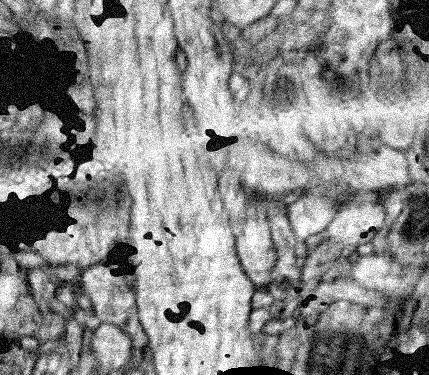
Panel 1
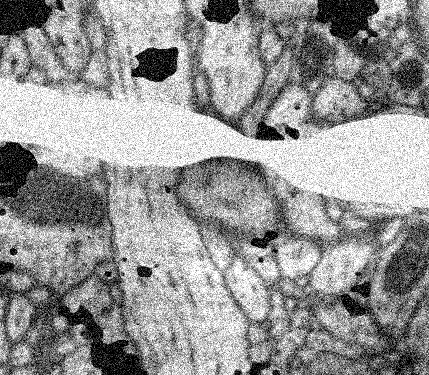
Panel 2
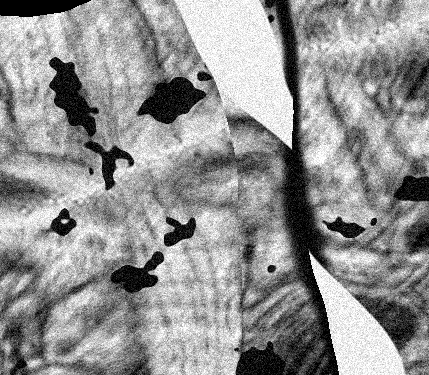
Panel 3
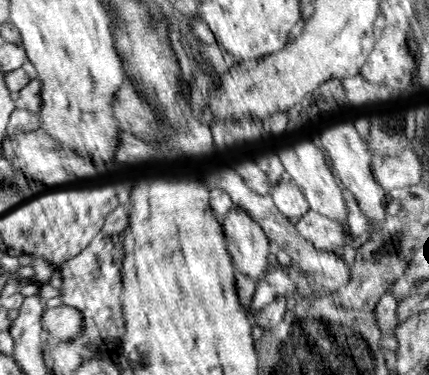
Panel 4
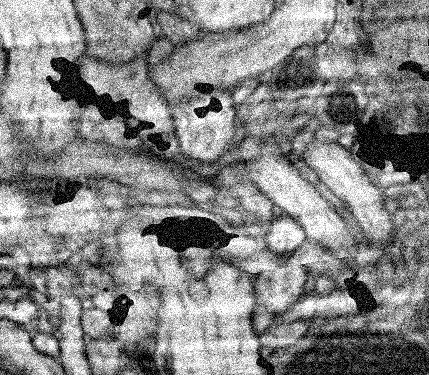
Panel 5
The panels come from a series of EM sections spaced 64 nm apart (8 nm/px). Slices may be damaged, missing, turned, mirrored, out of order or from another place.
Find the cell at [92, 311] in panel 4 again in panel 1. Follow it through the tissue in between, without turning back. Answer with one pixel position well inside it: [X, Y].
[113, 302]

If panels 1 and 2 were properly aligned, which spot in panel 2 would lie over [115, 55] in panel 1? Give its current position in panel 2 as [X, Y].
[121, 31]

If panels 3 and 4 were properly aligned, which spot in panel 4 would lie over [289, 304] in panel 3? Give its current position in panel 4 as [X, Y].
[285, 297]

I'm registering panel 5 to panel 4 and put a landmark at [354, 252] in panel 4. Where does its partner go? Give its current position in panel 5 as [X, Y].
[401, 253]

